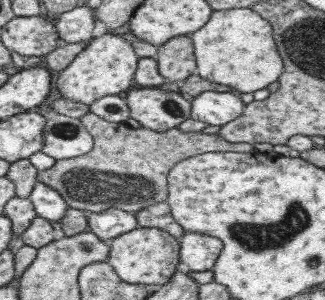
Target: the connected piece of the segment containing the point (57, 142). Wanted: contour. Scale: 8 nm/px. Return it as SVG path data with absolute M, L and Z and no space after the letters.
M55 114L53 118L47 118L42 133L43 145L41 152L55 160L69 159L87 153L92 148L92 136L81 125L80 120Z

